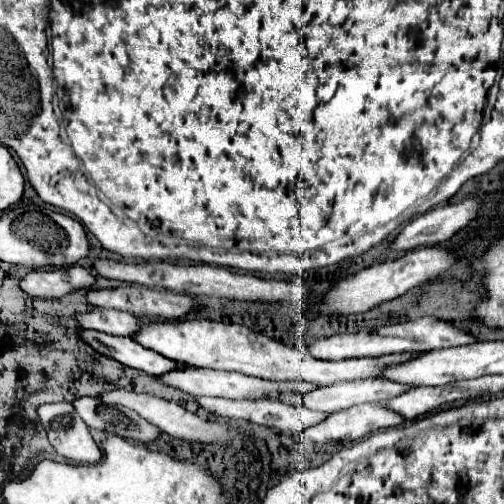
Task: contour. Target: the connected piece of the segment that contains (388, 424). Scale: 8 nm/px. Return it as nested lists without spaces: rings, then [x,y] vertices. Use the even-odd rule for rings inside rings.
[[[365,403],[355,405],[347,411],[331,413],[325,421],[319,425],[309,427],[303,431],[303,435],[319,445],[333,443],[333,441],[357,441],[369,433],[375,433],[379,429],[391,429],[403,425],[405,419],[399,417],[399,413],[393,413],[389,407],[383,407],[379,403]]]

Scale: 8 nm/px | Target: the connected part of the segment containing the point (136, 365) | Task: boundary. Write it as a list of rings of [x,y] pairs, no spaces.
[[[85,329],[85,331],[81,331],[81,339],[85,343],[89,343],[101,355],[113,357],[115,361],[119,361],[127,367],[145,371],[147,375],[153,375],[153,377],[161,377],[173,369],[185,367],[183,363],[169,361],[167,357],[161,357],[159,353],[145,349],[143,345],[139,345],[135,339],[129,339],[129,337],[115,337],[115,335]]]

